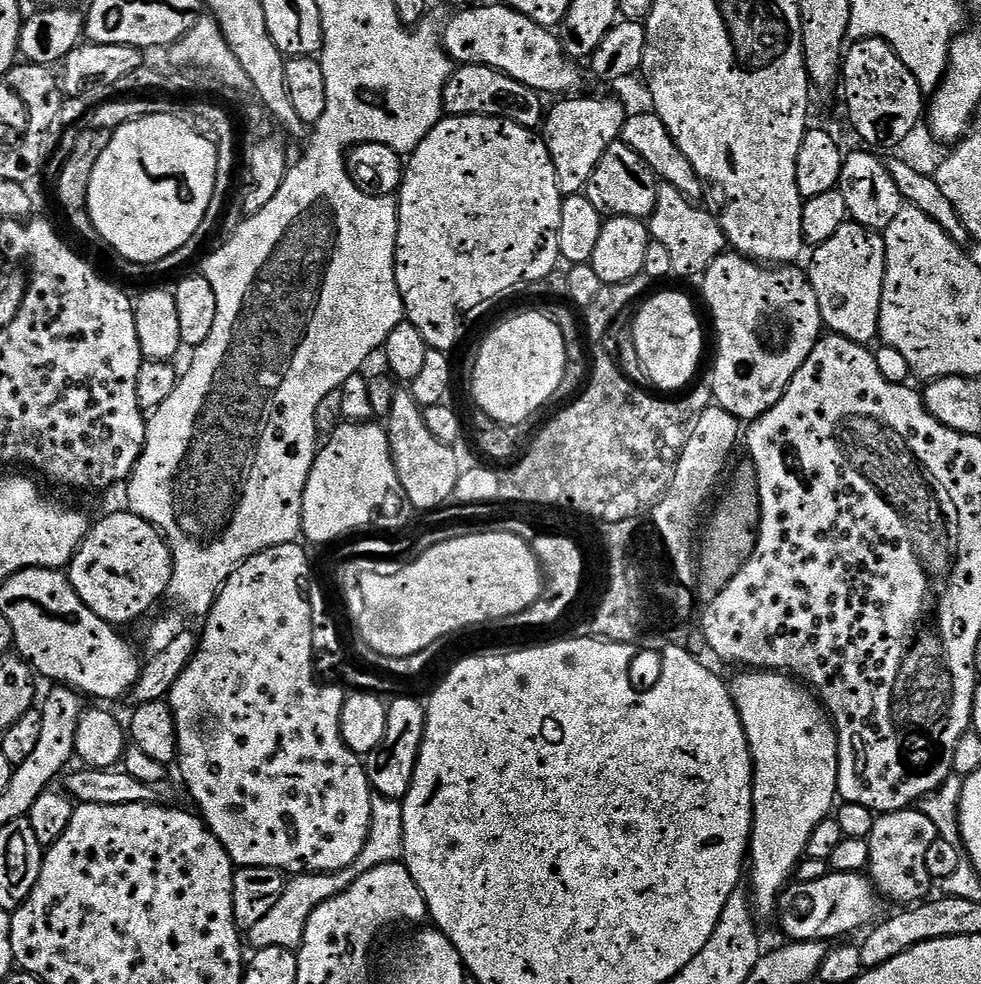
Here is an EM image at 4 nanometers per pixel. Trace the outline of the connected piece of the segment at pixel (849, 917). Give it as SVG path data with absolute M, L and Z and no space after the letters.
M829 871L828 876L818 882L789 883L779 900L780 924L789 941L829 942L839 936L848 936L859 928L867 929L876 916L878 893L864 872Z

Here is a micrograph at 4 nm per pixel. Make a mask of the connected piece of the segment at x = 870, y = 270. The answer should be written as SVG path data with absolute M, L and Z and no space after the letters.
M849 222L838 226L838 231L835 232L834 238L830 238L830 242L822 242L815 245L814 251L816 252L812 256L812 265L807 265L806 271L808 274L808 281L812 284L814 294L818 298L818 306L820 307L820 319L823 327L827 329L829 333L837 336L844 336L848 340L853 340L855 344L863 344L865 346L871 345L871 340L877 339L878 331L880 329L880 303L882 302L882 286L884 285L884 275L886 274L886 245L884 245L883 235L879 231L864 228L860 224L855 222Z

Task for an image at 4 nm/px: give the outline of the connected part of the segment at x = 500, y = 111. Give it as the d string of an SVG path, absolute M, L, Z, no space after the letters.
M482 64L460 66L453 71L448 80L448 87L444 89L444 107L454 116L503 116L505 120L512 120L524 128L539 129L544 123L546 115L545 97L530 86L510 78L505 72L498 72L495 68L486 68Z

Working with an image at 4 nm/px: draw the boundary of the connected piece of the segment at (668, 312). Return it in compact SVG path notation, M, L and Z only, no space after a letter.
M660 292L653 300L647 300L639 305L640 313L632 328L636 356L658 387L687 389L693 383L692 375L704 352L704 332L700 329L696 308L692 305L691 298L680 292Z

